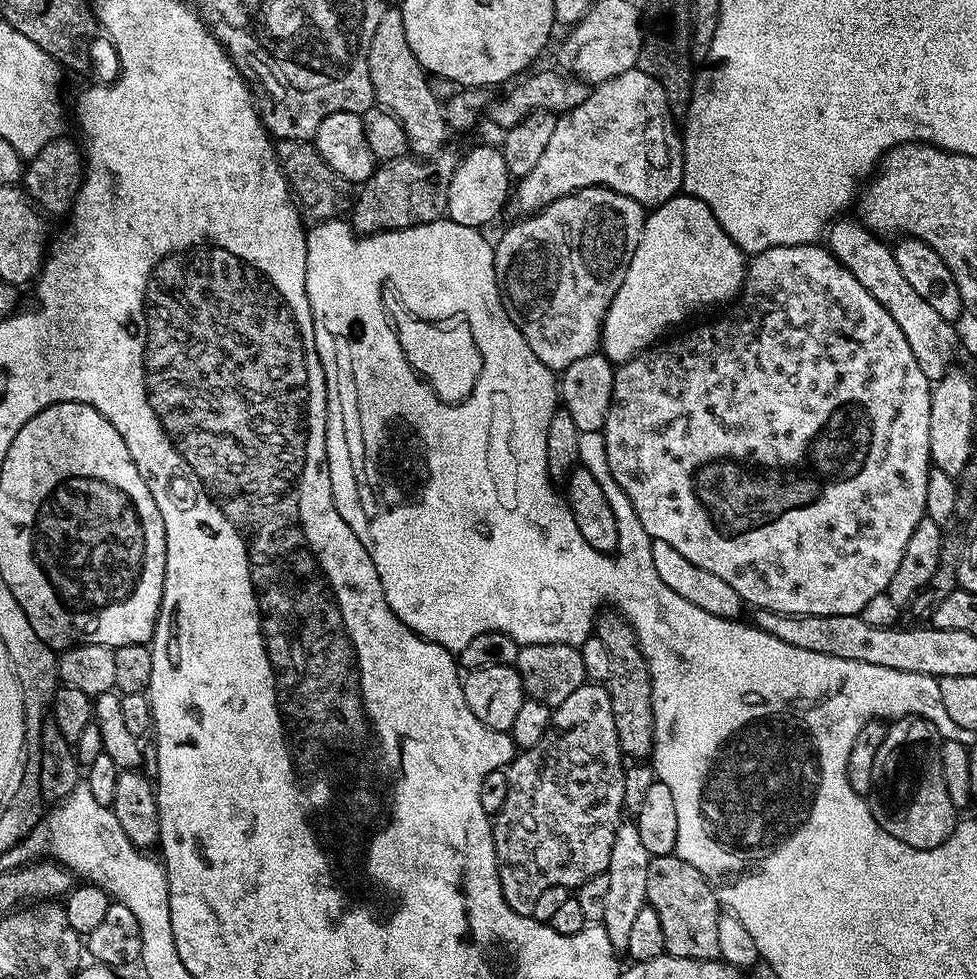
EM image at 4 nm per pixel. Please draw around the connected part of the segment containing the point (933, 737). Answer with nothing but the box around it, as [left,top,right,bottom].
[870,715,958,848]

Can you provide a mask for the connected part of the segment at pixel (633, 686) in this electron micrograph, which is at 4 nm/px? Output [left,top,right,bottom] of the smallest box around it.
[594,610,656,762]

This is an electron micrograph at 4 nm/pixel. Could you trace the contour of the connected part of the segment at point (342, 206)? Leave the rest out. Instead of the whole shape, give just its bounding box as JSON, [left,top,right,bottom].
[278,140,354,221]

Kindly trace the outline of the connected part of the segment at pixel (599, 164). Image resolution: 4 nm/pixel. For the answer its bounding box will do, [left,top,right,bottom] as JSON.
[514,66,684,214]

